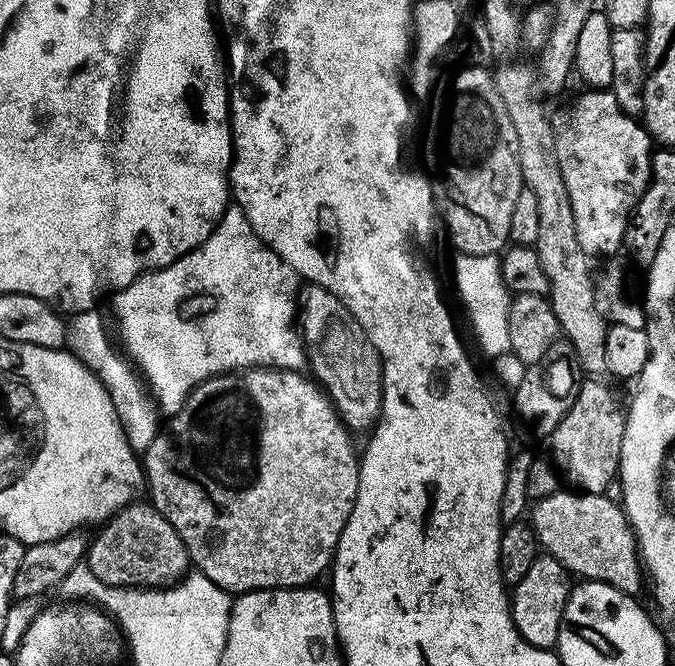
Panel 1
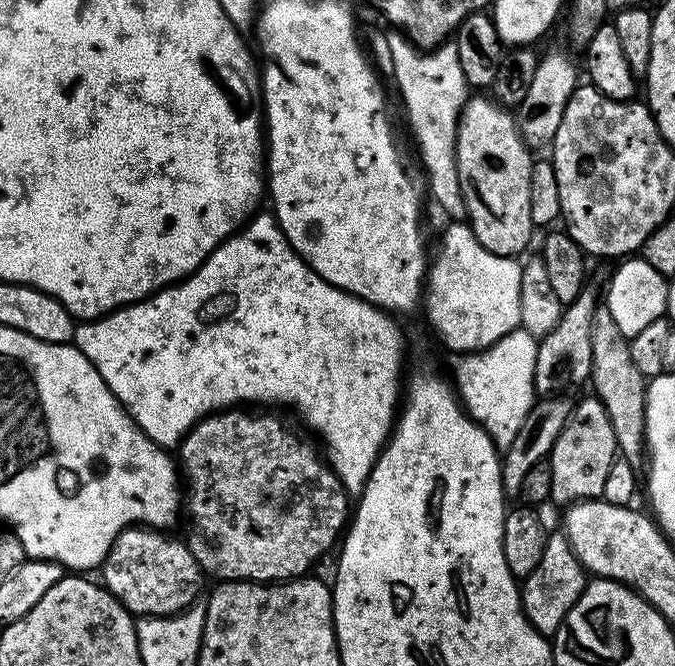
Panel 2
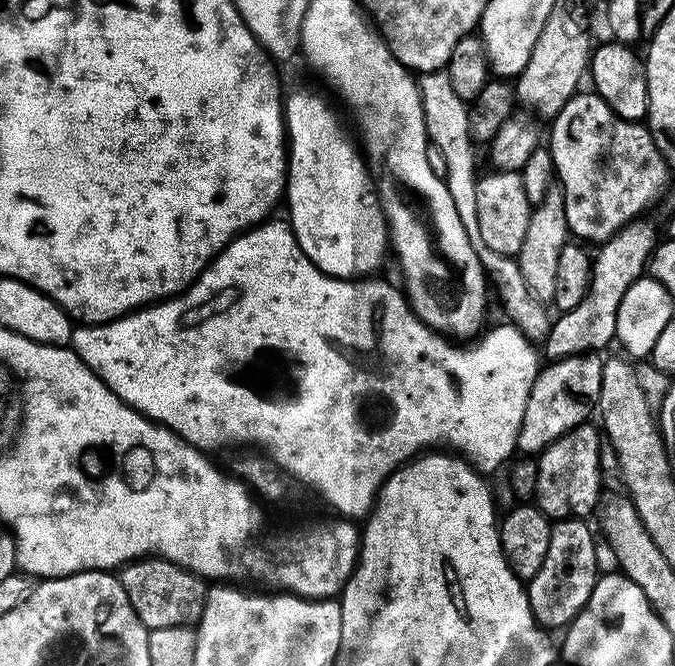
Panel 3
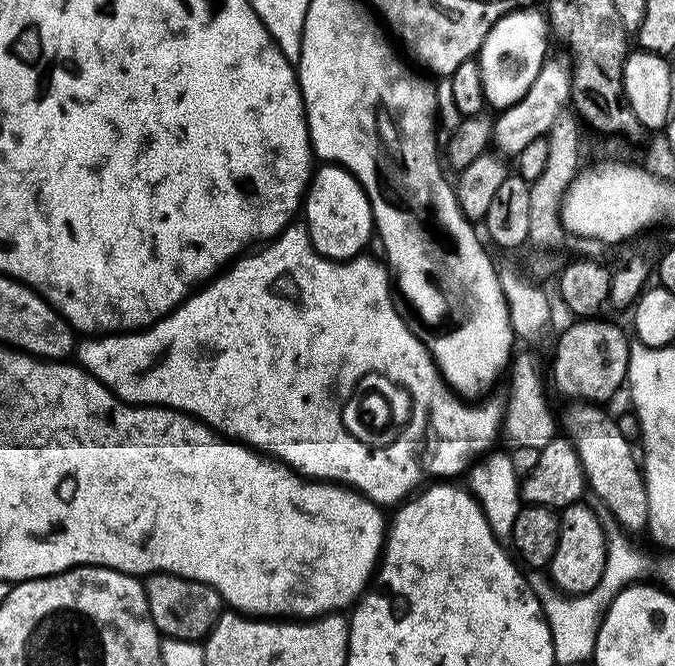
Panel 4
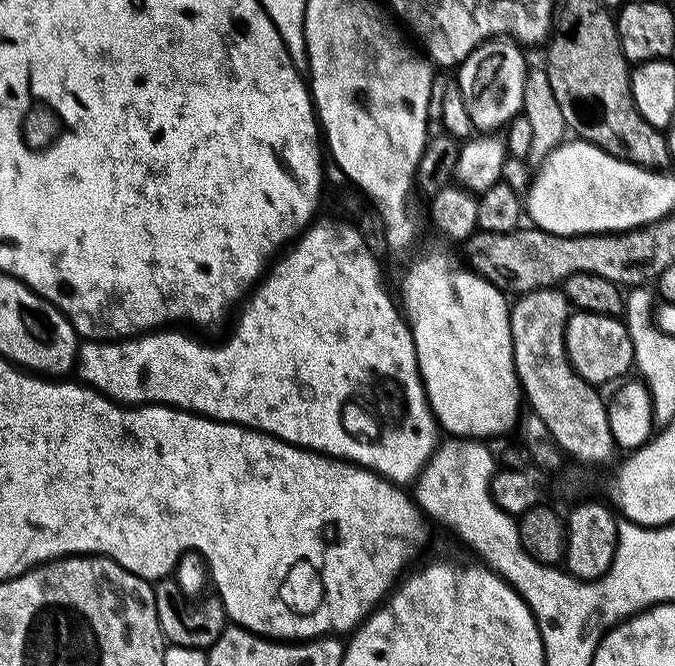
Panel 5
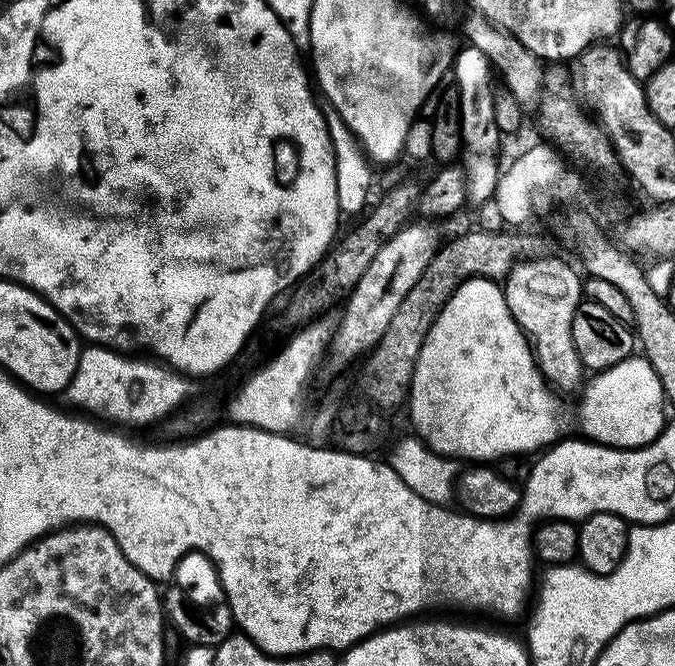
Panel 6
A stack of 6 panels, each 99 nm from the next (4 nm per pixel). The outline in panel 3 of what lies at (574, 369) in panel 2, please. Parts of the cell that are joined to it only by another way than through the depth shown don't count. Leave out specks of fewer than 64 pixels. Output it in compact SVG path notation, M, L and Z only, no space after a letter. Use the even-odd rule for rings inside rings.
M633 222L614 233L609 240L601 243L596 254L591 257L591 276L588 289L578 306L563 311L552 323L542 348L549 361L566 359L581 352L596 352L608 343L615 341L618 326L618 308L626 290L631 284L645 275L652 249L657 237L652 237L652 228L642 222Z

